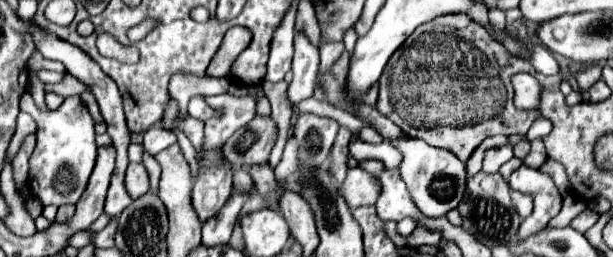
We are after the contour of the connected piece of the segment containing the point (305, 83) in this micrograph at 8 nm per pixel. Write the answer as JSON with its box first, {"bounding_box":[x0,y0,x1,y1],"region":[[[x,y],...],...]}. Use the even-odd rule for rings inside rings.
{"bounding_box":[288,34,318,102],"region":[[[302,34],[294,36],[294,55],[291,65],[293,79],[288,86],[288,100],[300,102],[312,96],[318,76],[318,48],[314,48]]]}

